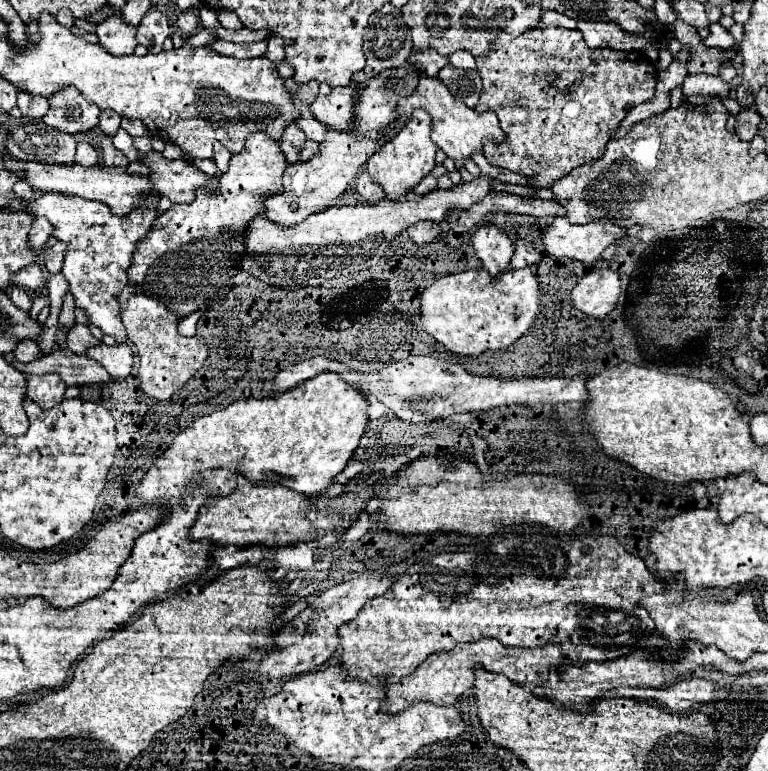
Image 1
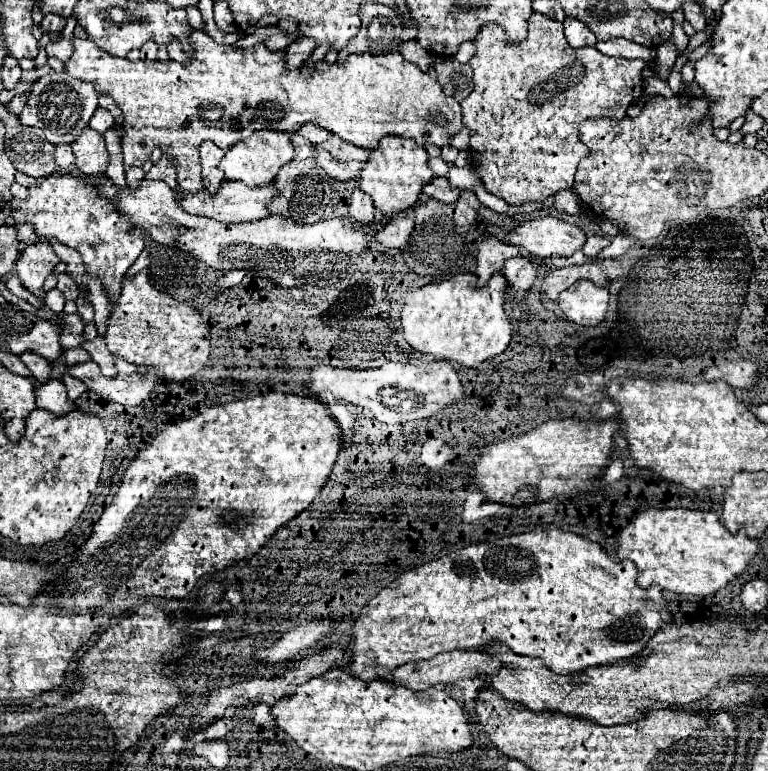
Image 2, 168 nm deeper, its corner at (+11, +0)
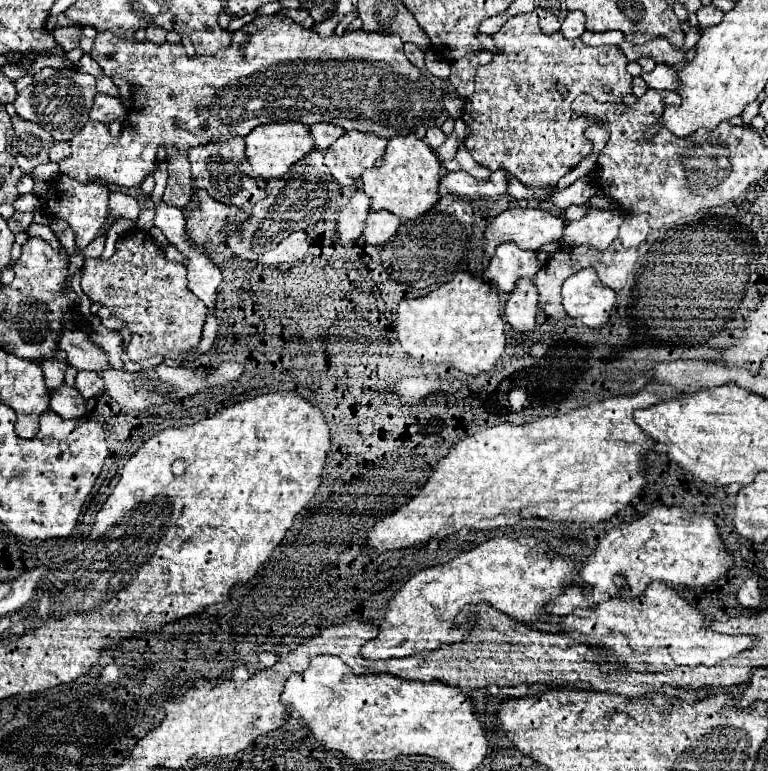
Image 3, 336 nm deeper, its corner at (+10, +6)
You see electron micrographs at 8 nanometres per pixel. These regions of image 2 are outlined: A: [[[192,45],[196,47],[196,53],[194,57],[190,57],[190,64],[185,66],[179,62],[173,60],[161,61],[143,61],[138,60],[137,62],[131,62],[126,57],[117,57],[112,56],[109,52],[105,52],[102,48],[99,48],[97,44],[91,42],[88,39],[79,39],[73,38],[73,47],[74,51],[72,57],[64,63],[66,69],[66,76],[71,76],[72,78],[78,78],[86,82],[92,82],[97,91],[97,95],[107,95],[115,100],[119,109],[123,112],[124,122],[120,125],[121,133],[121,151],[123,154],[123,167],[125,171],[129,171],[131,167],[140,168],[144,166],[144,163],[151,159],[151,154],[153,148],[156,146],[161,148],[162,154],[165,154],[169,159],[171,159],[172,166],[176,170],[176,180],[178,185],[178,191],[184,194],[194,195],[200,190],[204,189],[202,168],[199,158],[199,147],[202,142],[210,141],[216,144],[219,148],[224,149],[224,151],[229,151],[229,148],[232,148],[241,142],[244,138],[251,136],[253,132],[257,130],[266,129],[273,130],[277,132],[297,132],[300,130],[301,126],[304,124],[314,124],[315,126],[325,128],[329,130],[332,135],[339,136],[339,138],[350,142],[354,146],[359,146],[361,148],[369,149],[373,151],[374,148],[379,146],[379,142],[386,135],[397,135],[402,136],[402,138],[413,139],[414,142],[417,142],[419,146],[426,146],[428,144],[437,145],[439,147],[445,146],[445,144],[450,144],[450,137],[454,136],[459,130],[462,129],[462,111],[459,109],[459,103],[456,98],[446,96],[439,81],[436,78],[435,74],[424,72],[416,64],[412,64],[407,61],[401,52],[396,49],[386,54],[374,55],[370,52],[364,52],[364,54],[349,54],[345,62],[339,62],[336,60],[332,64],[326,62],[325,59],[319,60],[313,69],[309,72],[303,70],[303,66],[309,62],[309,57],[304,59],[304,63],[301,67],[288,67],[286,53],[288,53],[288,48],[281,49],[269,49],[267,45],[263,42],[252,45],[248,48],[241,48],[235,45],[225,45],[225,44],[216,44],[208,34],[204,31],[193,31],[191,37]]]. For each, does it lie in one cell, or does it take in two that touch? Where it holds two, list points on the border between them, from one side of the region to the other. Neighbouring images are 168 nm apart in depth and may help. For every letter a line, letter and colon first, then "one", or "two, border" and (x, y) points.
A: one

